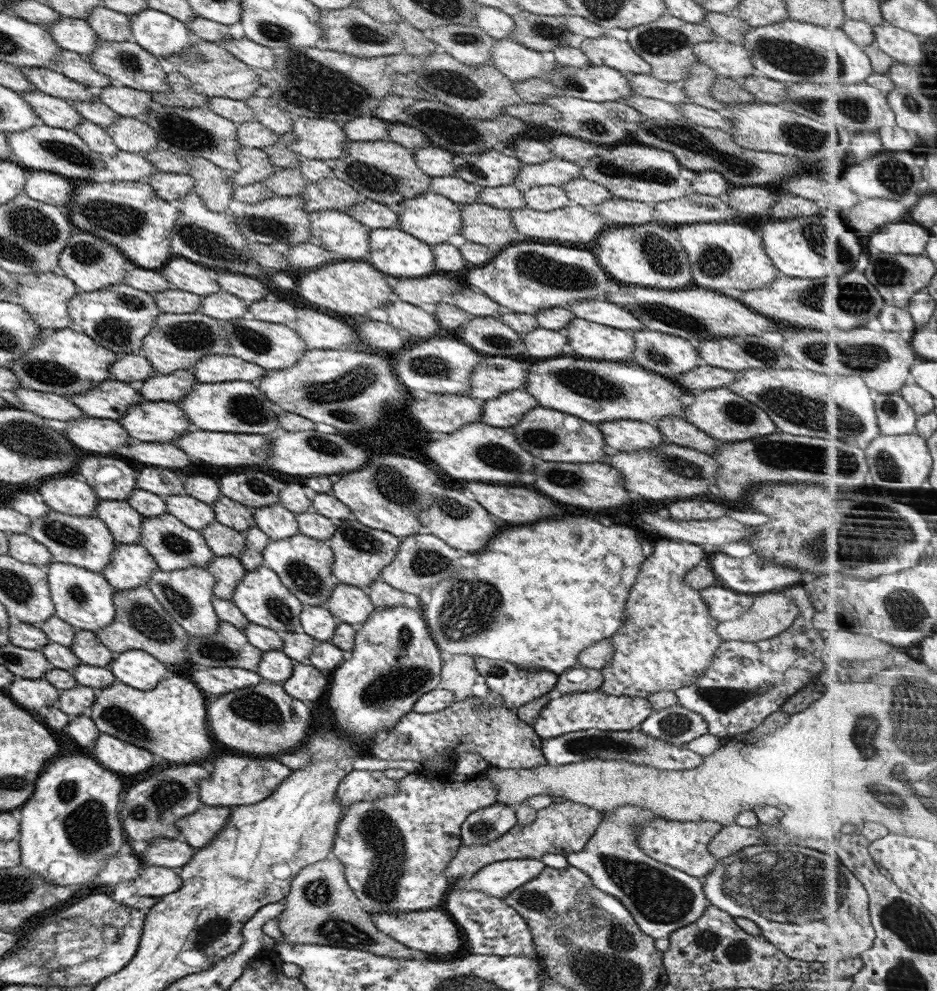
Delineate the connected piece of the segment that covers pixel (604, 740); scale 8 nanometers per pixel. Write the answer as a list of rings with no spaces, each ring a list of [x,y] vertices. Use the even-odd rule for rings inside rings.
[[[588,729],[569,732],[550,739],[541,739],[540,746],[547,765],[571,764],[580,760],[624,760],[628,763],[652,766],[659,770],[691,769],[699,766],[702,756],[657,738],[643,735],[636,729],[629,731],[599,731]]]

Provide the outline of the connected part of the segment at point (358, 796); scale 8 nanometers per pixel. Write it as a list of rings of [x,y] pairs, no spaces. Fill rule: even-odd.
[[[351,769],[337,784],[335,799],[344,815],[350,804],[395,795],[395,789],[397,780],[385,777],[381,771]]]

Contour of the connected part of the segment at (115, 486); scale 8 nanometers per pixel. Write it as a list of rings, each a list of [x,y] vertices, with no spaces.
[[[89,454],[77,464],[77,474],[85,478],[85,484],[91,487],[91,490],[100,500],[119,500],[126,501],[131,491],[135,488],[135,471],[126,463],[112,455]]]

